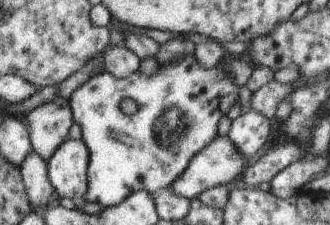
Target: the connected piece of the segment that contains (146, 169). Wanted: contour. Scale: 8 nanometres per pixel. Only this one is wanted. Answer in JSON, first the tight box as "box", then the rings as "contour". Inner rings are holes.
{"box":[68,54,240,207],"contour":[[[191,54],[176,59],[174,63],[159,65],[158,69],[149,76],[140,73],[140,71],[136,71],[136,73],[128,75],[128,77],[118,78],[114,77],[111,73],[108,73],[105,68],[98,73],[92,74],[90,79],[88,79],[84,85],[80,85],[68,99],[70,109],[73,112],[73,121],[80,125],[82,129],[82,140],[85,143],[85,147],[89,148],[90,153],[90,163],[88,164],[88,191],[86,191],[86,195],[84,195],[82,201],[77,203],[77,206],[81,205],[83,201],[86,200],[92,201],[92,203],[103,204],[105,207],[110,207],[122,203],[128,195],[136,191],[147,190],[153,195],[157,194],[161,189],[171,187],[174,181],[186,171],[186,166],[194,159],[194,155],[198,155],[206,145],[212,143],[212,140],[219,136],[218,123],[220,119],[224,116],[226,117],[231,108],[236,104],[236,101],[238,101],[238,91],[240,91],[240,87],[233,82],[230,71],[230,63],[225,60],[221,60],[214,69],[204,69],[204,67],[196,61],[194,54]],[[129,96],[131,96],[132,99],[135,99],[136,103],[139,105],[139,110],[135,115],[125,115],[119,107],[120,101],[122,101],[124,97]]]}

